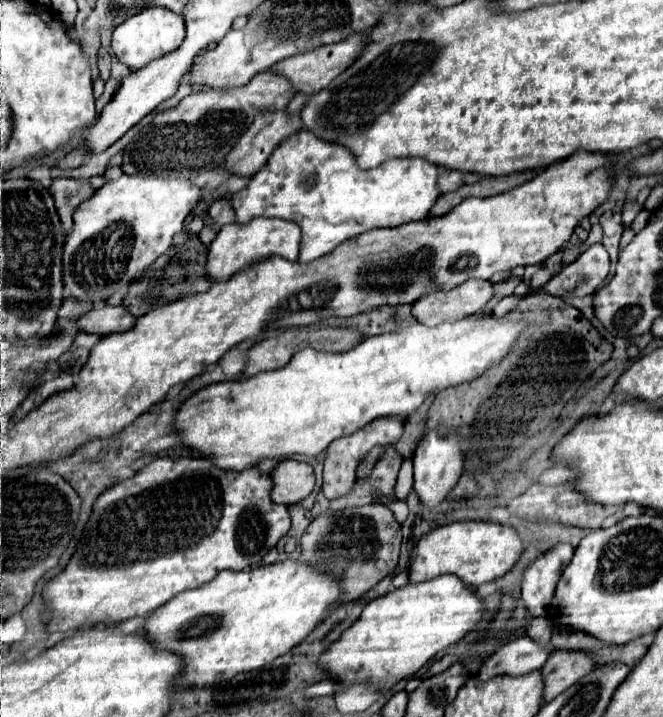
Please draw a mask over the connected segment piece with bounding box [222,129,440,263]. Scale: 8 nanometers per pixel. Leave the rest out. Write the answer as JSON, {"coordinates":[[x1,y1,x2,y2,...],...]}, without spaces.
{"coordinates":[[298,131,294,137,286,137,268,157,266,165,250,179,248,187,238,193,226,193,224,199,232,201,236,223,248,223,254,217,278,217,294,221,302,229,300,243,300,263,310,263,322,255,328,255,342,241,352,239,376,227,398,227,410,221,420,221,428,217,434,199,440,195,436,189,438,167,424,159,388,159,376,169,360,169,348,149,336,143,324,143,308,131]]}

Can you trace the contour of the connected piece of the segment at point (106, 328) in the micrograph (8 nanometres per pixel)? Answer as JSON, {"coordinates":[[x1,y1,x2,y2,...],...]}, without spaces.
{"coordinates":[[106,305,102,309,92,309,86,315,82,315,76,325,82,333,96,333,96,335,110,335,128,331,134,325,134,317,122,307,122,305]]}

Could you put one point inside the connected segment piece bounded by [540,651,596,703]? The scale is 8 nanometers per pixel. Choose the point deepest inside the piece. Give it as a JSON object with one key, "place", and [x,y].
{"place":[563,668]}

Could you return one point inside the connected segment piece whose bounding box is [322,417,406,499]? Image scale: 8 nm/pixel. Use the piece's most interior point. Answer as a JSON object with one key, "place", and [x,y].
{"place":[344,454]}

